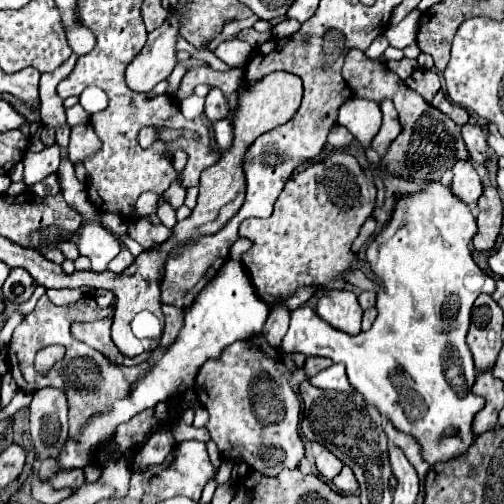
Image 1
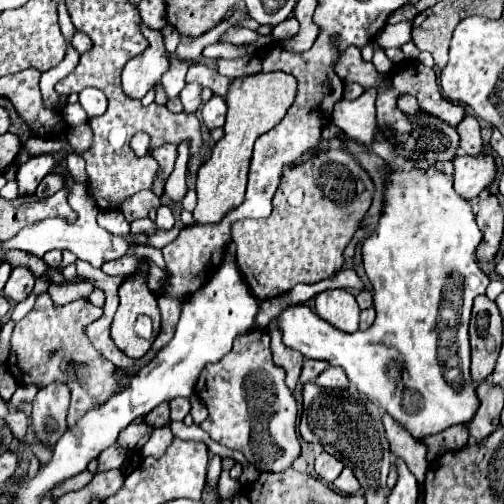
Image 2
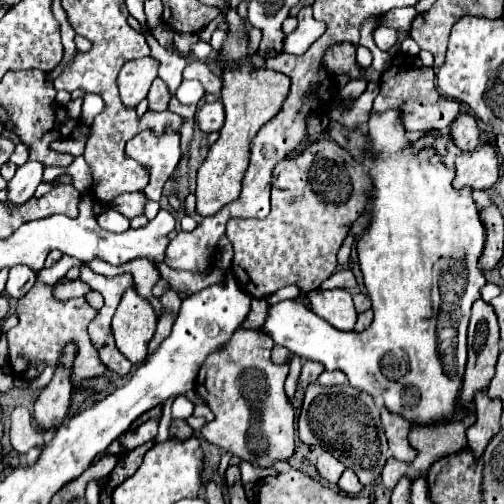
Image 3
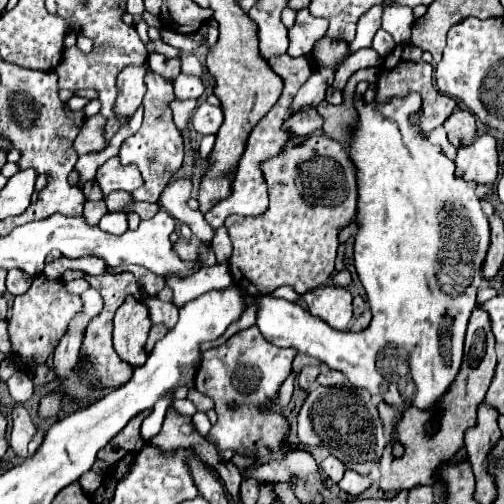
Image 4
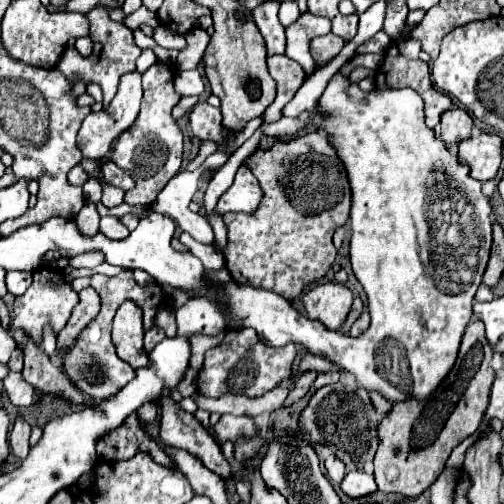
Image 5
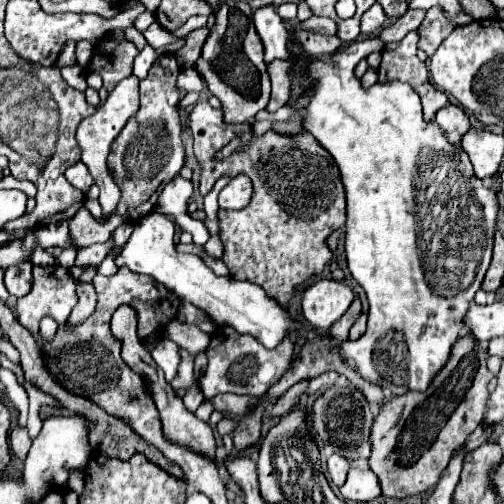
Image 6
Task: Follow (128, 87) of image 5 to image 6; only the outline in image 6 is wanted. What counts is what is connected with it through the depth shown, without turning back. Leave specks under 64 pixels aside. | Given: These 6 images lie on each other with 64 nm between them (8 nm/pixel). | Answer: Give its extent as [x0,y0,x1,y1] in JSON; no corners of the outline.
[76,76,140,218]

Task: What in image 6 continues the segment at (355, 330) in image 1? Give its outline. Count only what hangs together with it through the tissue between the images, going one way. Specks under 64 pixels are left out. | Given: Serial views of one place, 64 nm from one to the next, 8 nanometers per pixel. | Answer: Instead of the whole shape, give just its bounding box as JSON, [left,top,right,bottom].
[302,280,354,334]

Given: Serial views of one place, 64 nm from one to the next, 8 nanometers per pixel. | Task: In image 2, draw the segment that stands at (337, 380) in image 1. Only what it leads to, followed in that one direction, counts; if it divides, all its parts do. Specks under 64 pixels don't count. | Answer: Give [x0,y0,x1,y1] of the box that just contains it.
[314,366,348,390]

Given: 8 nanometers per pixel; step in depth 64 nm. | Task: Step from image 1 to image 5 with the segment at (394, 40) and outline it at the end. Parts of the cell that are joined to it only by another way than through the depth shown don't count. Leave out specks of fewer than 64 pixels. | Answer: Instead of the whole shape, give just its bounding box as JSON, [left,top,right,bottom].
[356,30,392,54]

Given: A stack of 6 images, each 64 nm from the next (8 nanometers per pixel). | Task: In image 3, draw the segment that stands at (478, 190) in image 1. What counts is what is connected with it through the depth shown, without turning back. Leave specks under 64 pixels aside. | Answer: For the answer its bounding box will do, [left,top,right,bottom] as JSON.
[456,146,500,190]

